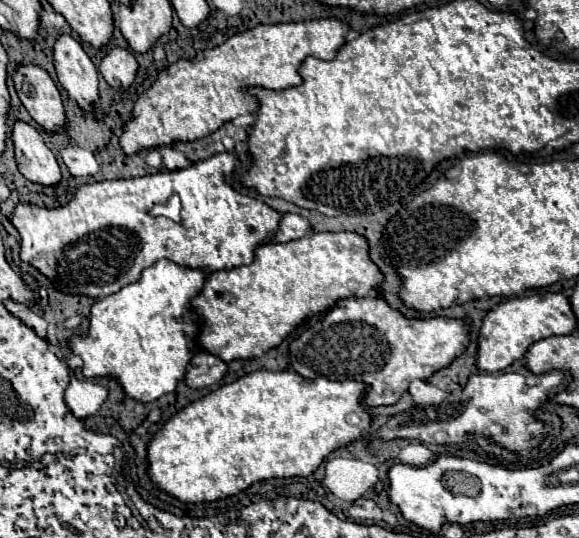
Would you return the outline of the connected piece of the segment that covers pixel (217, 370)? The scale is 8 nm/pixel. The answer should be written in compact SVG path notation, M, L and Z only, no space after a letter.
M200 351L194 355L194 359L188 365L186 385L192 389L210 387L226 375L226 369L228 369L228 363L224 363L220 357L208 351Z

